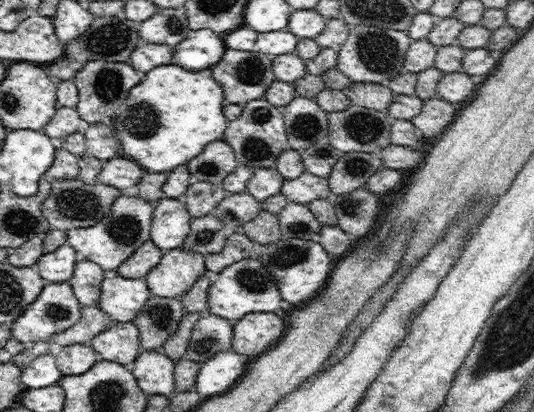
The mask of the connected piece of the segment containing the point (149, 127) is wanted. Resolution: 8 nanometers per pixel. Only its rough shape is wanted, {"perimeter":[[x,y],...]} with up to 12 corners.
{"perimeter":[[171,62],[110,122],[144,172],[223,140],[221,86]]}

